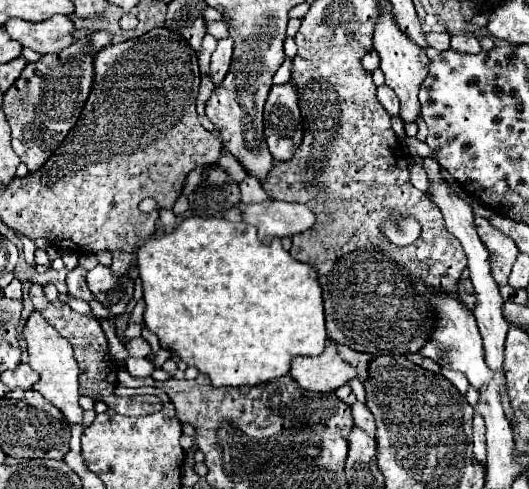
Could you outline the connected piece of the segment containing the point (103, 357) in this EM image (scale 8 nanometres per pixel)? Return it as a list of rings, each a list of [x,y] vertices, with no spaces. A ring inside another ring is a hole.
[[[34,283],[28,291],[30,301],[34,305],[36,311],[42,313],[42,317],[54,325],[54,329],[74,347],[74,359],[80,367],[80,395],[88,395],[96,401],[104,401],[110,409],[122,413],[122,415],[150,415],[162,409],[162,401],[154,395],[142,395],[142,397],[116,397],[114,395],[114,387],[116,387],[116,373],[118,373],[118,365],[116,361],[110,357],[108,353],[108,343],[106,337],[102,333],[102,327],[98,323],[98,319],[94,315],[80,315],[76,311],[72,311],[68,305],[62,303],[48,303],[44,297],[44,289],[42,285]]]

